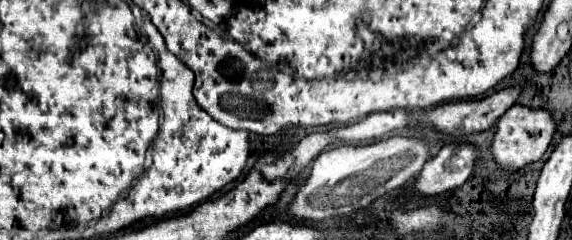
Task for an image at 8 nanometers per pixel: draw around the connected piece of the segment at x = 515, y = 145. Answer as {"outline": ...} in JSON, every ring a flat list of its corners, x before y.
{"outline":[[515,103,497,121,497,133,495,133,493,145,491,145,493,157,499,165,507,167,509,171,517,171,543,157,543,153,547,151,547,147,551,143,553,133,555,133,555,119,553,119,551,111,547,111,545,107,527,107,527,105]]}

